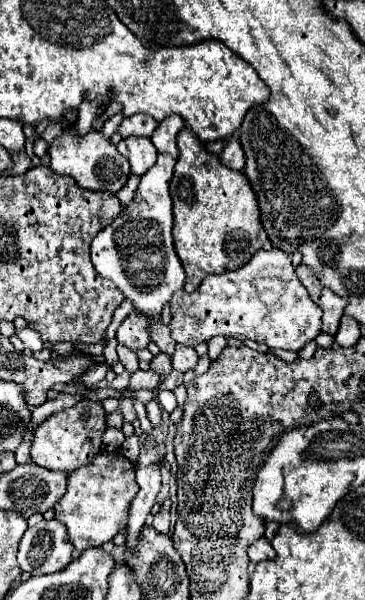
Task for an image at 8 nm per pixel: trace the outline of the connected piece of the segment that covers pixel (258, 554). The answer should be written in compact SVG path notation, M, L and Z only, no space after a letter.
M260 538L254 544L250 544L250 548L248 548L248 558L250 558L252 564L258 564L262 560L272 560L274 556L276 556L276 552L270 546L268 538Z

